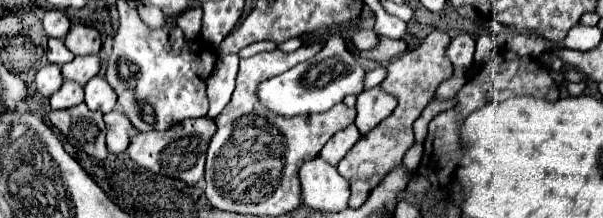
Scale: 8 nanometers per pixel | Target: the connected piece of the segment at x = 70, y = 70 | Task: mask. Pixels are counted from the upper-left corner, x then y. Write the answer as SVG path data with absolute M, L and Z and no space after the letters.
M76 56L72 62L62 66L64 80L72 80L80 86L84 86L98 72L100 72L100 58L98 56Z

